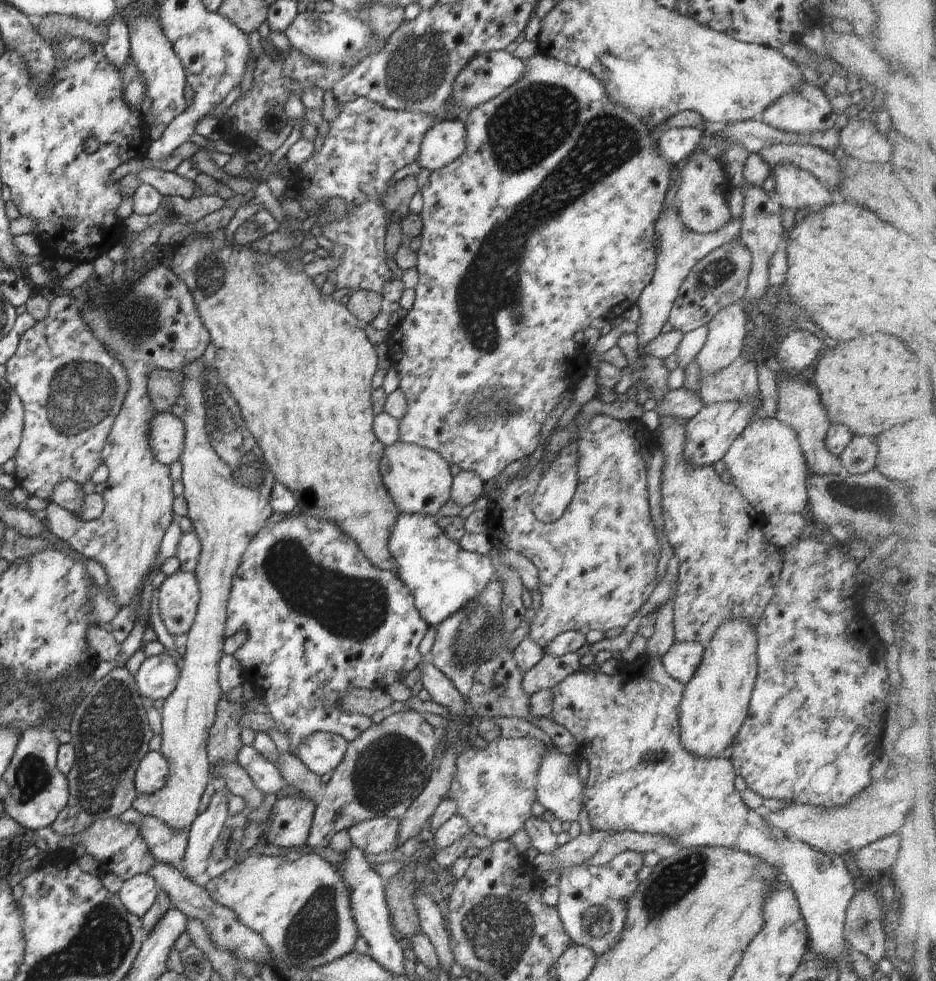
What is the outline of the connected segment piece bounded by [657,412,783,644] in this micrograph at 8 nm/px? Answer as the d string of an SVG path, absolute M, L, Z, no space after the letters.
M660 415L659 425L657 427L657 434L659 435L658 446L662 448L664 452L664 464L662 466L661 474L661 494L662 505L660 506L660 512L662 512L662 518L664 519L664 530L666 532L666 538L670 546L672 546L673 554L679 560L679 571L677 574L677 591L673 602L673 631L676 641L692 641L697 643L706 644L715 634L715 630L720 626L721 622L731 619L732 617L740 617L751 622L751 625L755 628L760 616L763 615L764 609L768 606L772 596L775 593L775 586L779 583L780 575L783 567L782 551L777 546L770 544L764 538L763 526L765 525L766 516L759 514L753 509L753 506L742 496L742 493L736 488L736 485L732 482L725 484L722 482L720 475L716 474L712 466L695 467L684 456L684 441L685 441L685 426L686 421L679 419L678 417L672 417L670 415Z

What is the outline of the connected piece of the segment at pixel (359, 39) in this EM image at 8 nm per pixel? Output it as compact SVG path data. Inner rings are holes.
M316 10L300 12L295 16L285 32L291 47L299 50L305 58L318 61L323 65L343 63L348 59L358 60L369 54L377 53L384 45L375 40L373 31L367 23L363 23L355 14L334 10L321 13Z

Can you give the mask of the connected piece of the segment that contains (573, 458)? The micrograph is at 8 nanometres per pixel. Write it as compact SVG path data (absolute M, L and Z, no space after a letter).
M572 443L565 449L562 449L551 467L545 470L531 502L532 512L540 522L552 523L558 520L564 514L566 508L568 508L578 484L577 462L577 446Z

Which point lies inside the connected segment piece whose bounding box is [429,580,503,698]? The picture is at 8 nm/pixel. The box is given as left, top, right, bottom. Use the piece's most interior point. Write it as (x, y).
(469, 637)

